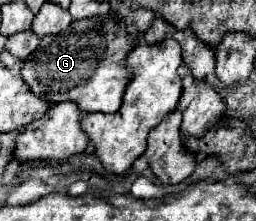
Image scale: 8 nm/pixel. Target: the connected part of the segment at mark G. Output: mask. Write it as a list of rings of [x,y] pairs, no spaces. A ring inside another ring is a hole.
[[[84,18],[74,20],[68,30],[46,36],[22,66],[22,80],[34,96],[44,98],[50,106],[60,102],[76,102],[80,112],[116,112],[128,84],[128,72],[122,60],[132,50],[126,26],[120,18]]]

